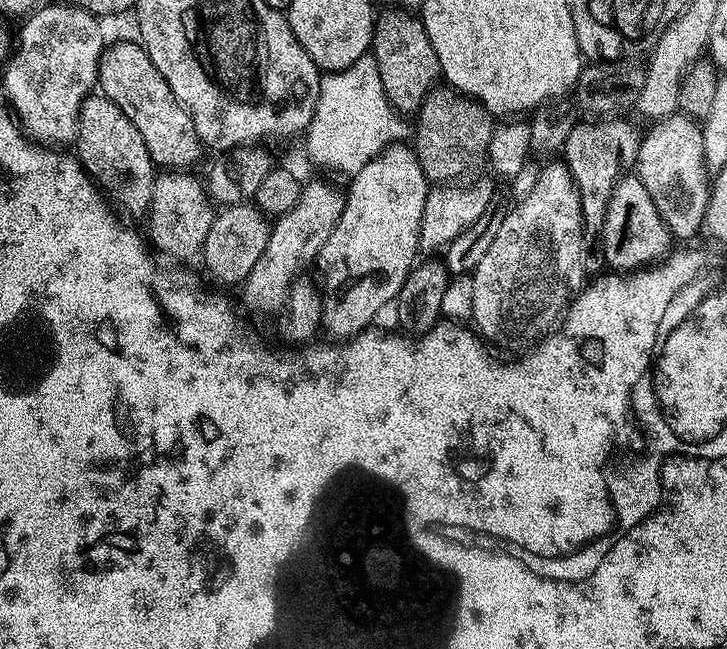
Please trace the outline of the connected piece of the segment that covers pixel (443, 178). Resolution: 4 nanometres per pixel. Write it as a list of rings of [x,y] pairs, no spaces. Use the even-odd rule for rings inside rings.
[[[436,86],[429,91],[427,97],[420,104],[420,111],[415,113],[416,120],[416,144],[414,151],[418,162],[422,166],[424,176],[429,182],[452,182],[460,176],[476,159],[483,157],[488,151],[492,141],[492,130],[494,127],[494,117],[487,112],[478,101],[470,96],[465,96],[463,92],[456,91],[451,86]]]

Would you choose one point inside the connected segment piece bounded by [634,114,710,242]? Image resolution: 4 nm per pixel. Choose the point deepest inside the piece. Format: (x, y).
(682, 203)

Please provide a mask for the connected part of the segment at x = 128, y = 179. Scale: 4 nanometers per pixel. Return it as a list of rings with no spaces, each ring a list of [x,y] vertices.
[[[91,93],[81,102],[74,146],[78,148],[77,160],[95,181],[105,187],[115,203],[120,202],[134,214],[143,215],[147,211],[152,204],[156,166],[138,128],[101,93]]]

